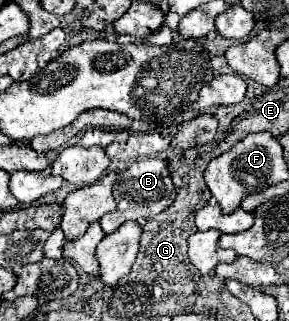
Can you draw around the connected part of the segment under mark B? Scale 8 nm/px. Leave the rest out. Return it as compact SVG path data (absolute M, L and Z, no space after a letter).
M142 159L132 163L124 173L118 175L112 195L118 203L116 211L104 215L100 219L100 225L104 229L104 233L114 233L124 221L128 219L150 219L154 215L158 215L160 211L164 211L166 207L170 207L176 199L176 187L170 179L170 171L168 171L168 163L160 161L160 159Z

